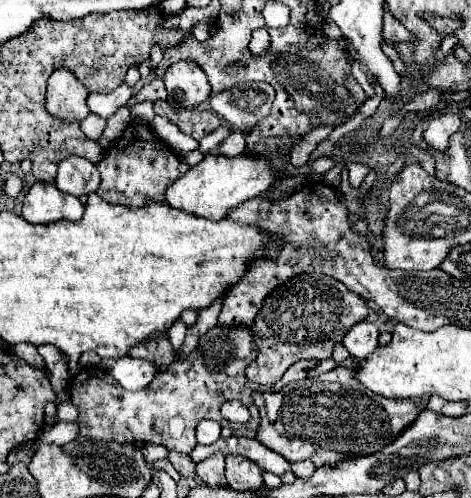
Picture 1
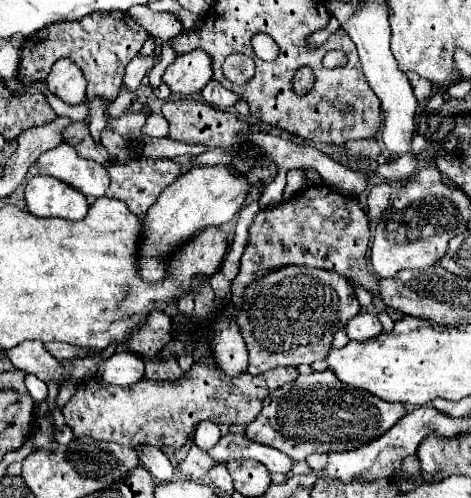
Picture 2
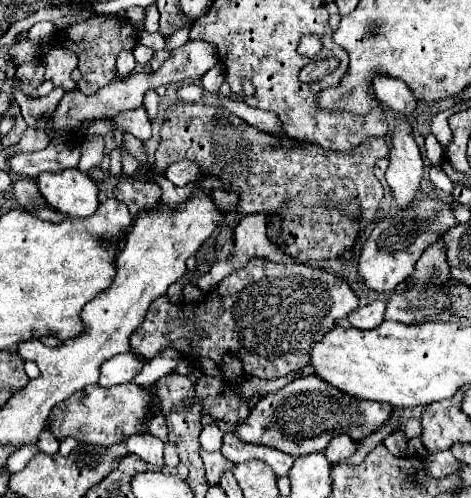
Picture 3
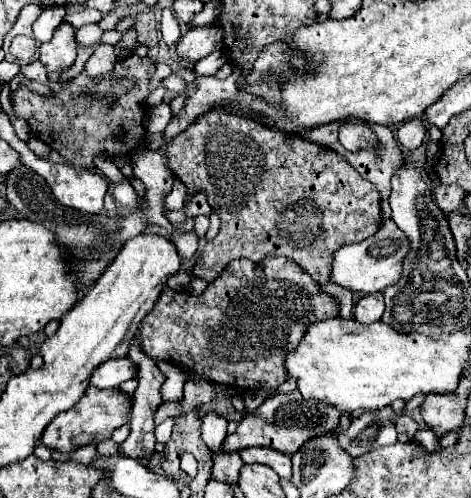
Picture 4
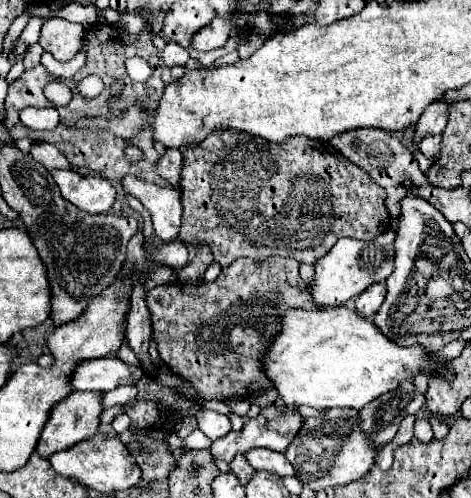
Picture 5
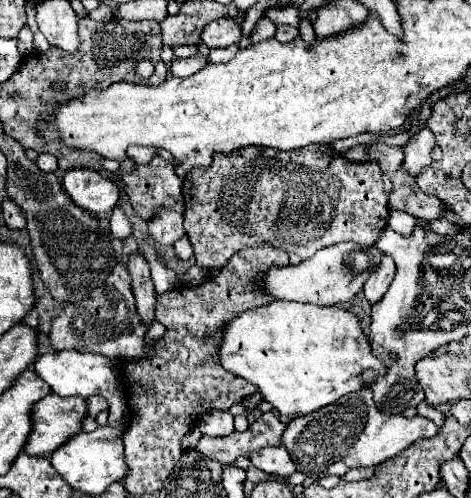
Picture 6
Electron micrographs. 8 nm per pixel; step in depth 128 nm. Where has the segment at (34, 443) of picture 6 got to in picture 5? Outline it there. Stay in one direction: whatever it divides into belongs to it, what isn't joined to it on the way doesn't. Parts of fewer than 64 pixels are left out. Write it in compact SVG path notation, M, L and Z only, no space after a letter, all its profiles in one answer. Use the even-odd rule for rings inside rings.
M72 392L64 400L56 402L56 406L50 410L48 422L44 424L42 436L36 444L36 452L48 458L54 452L60 452L64 448L70 448L72 444L78 444L80 440L88 440L88 436L94 436L94 432L98 430L100 414L102 414L102 394L100 392Z

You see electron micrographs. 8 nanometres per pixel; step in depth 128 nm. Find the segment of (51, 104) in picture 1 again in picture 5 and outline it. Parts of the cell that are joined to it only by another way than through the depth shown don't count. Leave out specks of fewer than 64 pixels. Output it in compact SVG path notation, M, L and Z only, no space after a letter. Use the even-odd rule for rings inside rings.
M48 18L42 24L38 42L56 60L68 62L80 50L82 38L84 38L84 26L72 24L64 18Z

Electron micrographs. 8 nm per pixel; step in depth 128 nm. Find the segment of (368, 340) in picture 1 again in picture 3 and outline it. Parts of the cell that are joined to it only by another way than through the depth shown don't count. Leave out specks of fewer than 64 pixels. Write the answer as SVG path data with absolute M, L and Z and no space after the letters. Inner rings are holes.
M374 300L374 302L370 302L370 304L366 304L366 306L360 306L360 308L356 308L350 316L348 316L348 320L350 320L350 324L354 326L354 328L360 328L360 330L372 330L372 328L376 328L384 318L384 308L386 308L386 302L382 302L382 300Z

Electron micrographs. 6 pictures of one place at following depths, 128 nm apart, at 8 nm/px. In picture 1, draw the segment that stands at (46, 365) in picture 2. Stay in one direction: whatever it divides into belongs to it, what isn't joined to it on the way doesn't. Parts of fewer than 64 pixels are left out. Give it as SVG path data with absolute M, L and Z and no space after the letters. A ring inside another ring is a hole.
M26 342L16 344L16 346L14 346L14 354L16 354L20 360L24 360L26 364L30 364L32 368L44 368L44 366L46 366L46 364L44 364L44 358L38 354L38 350L36 350L34 344L26 344Z

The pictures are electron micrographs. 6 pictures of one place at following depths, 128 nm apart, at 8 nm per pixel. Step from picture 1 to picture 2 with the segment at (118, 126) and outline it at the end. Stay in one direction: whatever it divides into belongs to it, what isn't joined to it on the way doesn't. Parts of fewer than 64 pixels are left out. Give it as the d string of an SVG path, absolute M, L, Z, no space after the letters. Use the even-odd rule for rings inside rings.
M122 86L116 100L110 102L110 106L108 106L108 114L112 114L112 116L122 116L122 114L128 112L130 104L136 102L136 100L138 100L136 94L134 94L134 92L128 92L128 90Z

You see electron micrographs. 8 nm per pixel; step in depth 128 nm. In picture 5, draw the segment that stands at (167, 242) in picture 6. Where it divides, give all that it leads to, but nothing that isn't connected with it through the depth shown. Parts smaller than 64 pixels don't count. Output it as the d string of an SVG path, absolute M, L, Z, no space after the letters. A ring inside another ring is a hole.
M126 176L122 186L130 196L138 198L144 204L144 208L152 218L154 234L160 240L170 242L178 238L182 218L178 188L158 188L156 184L136 180L136 176Z

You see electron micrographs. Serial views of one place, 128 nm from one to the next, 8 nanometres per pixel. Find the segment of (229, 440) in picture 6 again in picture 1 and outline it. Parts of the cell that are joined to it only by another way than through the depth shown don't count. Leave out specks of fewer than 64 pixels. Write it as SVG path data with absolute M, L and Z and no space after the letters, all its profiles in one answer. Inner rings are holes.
M342 366L318 378L286 384L280 390L256 390L254 402L262 414L256 440L282 454L288 462L312 460L316 466L332 466L350 456L378 452L420 414L412 400L384 400L376 396L352 376L352 368Z

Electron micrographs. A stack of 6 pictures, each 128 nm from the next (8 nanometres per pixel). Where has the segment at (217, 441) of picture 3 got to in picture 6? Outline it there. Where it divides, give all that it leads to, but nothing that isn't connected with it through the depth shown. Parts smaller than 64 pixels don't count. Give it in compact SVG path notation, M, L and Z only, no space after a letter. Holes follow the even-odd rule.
M212 410L212 412L206 412L204 416L200 416L196 426L206 436L228 436L234 432L234 418L230 412Z

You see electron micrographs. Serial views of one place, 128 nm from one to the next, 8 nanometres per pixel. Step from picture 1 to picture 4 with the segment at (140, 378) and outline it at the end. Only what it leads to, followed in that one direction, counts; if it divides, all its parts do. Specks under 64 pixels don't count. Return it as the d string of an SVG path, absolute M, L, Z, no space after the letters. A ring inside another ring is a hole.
M116 358L116 360L106 360L102 362L90 376L90 386L96 388L116 388L126 380L136 378L136 364L130 362L128 358Z

